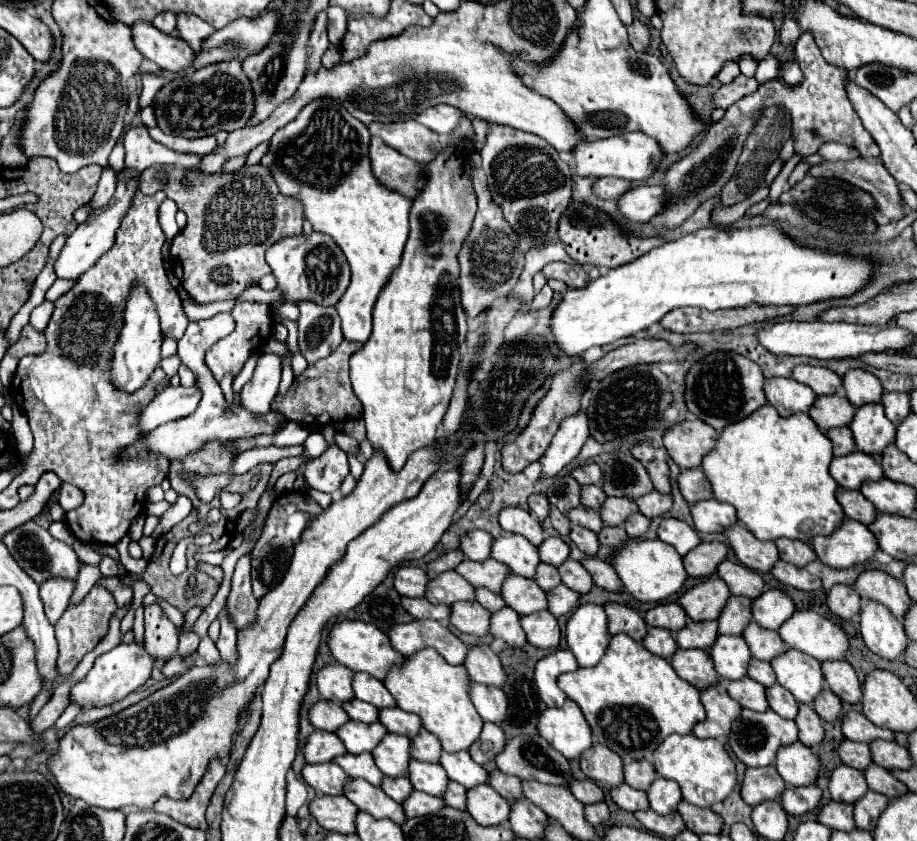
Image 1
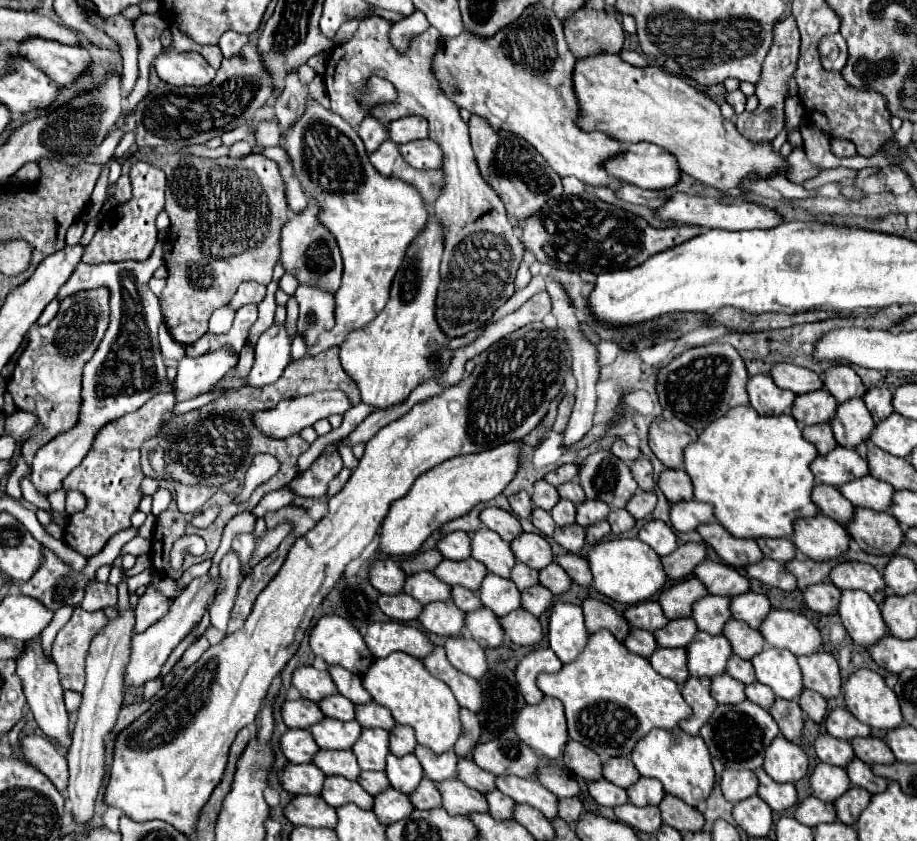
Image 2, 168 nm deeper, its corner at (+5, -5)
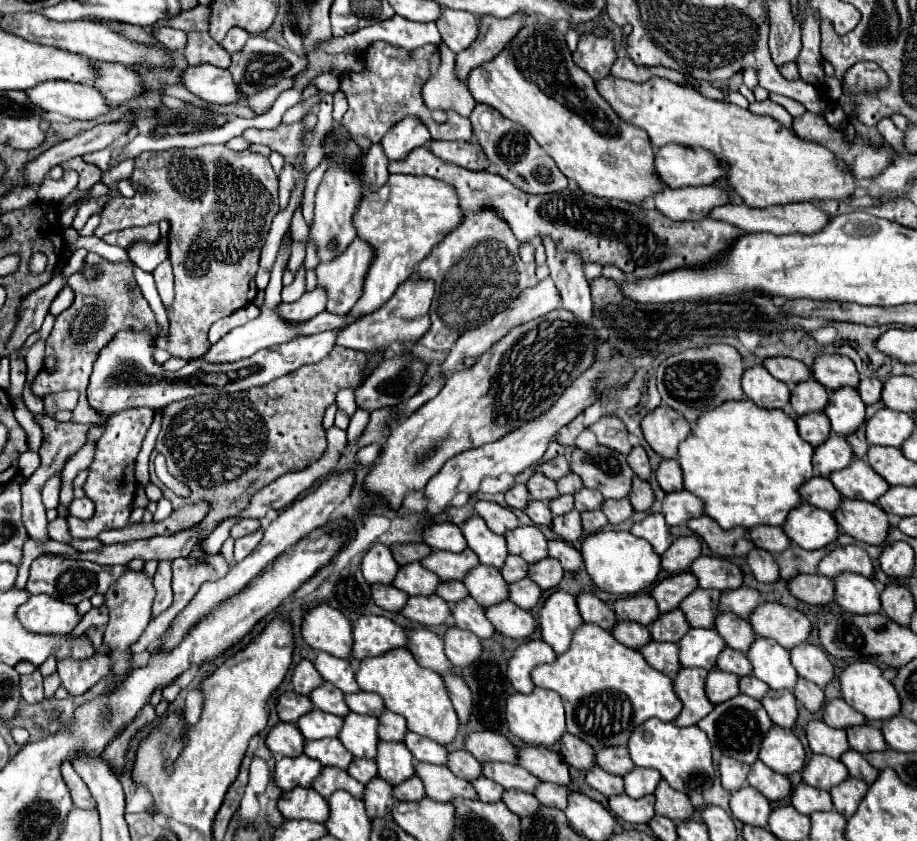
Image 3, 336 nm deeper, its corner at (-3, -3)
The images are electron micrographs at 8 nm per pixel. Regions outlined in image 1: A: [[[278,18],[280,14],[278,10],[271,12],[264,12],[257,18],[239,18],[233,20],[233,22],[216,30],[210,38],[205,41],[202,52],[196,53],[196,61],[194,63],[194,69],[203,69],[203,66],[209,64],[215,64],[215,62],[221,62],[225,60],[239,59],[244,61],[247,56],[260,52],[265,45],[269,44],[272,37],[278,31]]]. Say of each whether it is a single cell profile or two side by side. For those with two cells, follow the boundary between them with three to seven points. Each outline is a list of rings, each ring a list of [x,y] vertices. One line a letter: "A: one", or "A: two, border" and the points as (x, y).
A: one

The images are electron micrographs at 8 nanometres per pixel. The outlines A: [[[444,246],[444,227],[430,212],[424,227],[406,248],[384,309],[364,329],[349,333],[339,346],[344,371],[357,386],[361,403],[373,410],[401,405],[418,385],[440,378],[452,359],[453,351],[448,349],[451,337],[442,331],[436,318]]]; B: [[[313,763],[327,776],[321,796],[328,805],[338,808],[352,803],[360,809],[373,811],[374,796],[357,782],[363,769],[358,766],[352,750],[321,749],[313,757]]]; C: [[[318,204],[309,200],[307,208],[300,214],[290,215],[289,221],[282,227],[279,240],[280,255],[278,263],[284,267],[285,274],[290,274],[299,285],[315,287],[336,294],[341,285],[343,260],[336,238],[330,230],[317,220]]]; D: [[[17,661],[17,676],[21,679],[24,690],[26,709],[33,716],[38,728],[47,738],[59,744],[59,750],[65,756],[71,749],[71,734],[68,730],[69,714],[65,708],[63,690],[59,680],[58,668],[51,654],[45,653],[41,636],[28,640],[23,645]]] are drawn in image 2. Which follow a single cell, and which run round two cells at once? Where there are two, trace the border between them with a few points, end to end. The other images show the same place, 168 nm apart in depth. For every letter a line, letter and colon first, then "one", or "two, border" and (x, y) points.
A: one
B: two, border (327, 776), (344, 776), (356, 781)
C: one
D: one

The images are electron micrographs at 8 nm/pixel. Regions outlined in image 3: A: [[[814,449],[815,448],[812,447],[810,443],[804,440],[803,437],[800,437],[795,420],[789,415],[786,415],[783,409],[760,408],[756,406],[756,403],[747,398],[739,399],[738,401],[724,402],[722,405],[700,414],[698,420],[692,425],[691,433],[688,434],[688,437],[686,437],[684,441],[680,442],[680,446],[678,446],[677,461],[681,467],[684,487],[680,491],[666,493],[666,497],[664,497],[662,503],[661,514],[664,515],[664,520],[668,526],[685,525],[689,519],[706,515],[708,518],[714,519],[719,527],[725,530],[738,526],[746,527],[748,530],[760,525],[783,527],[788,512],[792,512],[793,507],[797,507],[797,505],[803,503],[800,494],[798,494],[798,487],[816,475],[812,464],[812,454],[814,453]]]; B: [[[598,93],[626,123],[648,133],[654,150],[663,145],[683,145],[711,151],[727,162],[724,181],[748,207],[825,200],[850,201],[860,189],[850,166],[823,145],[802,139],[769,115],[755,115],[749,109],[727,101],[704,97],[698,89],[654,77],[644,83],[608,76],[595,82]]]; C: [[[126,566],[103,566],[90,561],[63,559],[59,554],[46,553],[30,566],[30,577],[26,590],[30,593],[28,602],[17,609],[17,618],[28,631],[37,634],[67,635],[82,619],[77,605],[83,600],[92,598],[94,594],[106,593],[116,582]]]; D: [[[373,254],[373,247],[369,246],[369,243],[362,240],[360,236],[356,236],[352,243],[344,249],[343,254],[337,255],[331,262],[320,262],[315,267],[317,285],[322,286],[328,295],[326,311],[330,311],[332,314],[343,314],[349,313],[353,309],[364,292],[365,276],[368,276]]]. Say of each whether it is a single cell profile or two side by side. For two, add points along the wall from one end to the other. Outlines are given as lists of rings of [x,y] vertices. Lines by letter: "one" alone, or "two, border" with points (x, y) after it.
A: two, border (683, 489), (693, 493), (701, 500), (703, 514)
B: one
C: two, border (31, 595), (49, 594), (54, 598), (59, 598), (76, 605)
D: one

